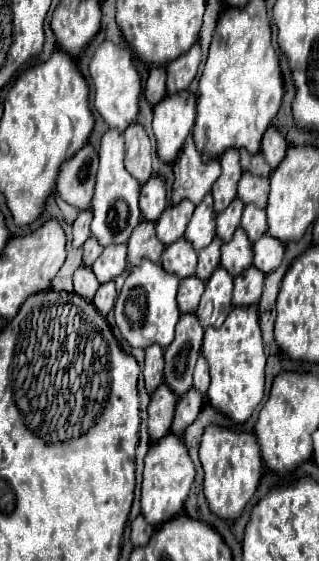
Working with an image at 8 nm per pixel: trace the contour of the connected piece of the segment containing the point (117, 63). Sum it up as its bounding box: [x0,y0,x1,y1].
[91,40,141,132]

